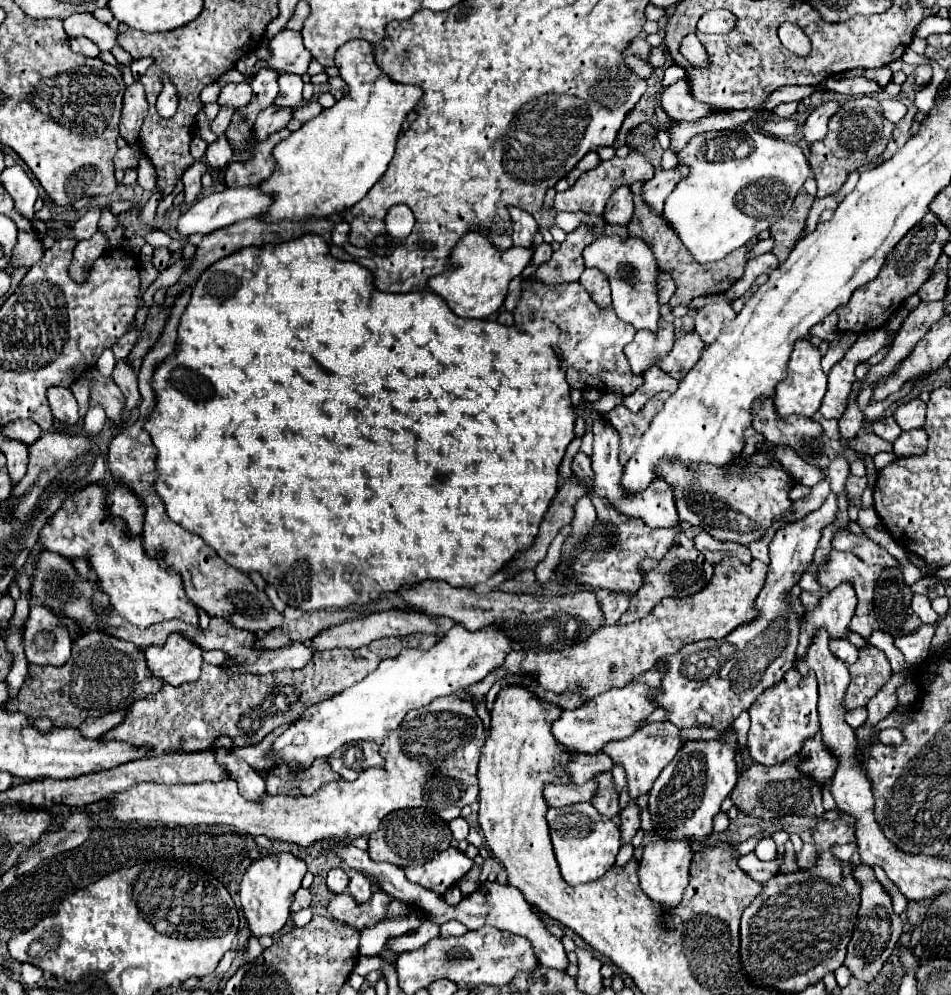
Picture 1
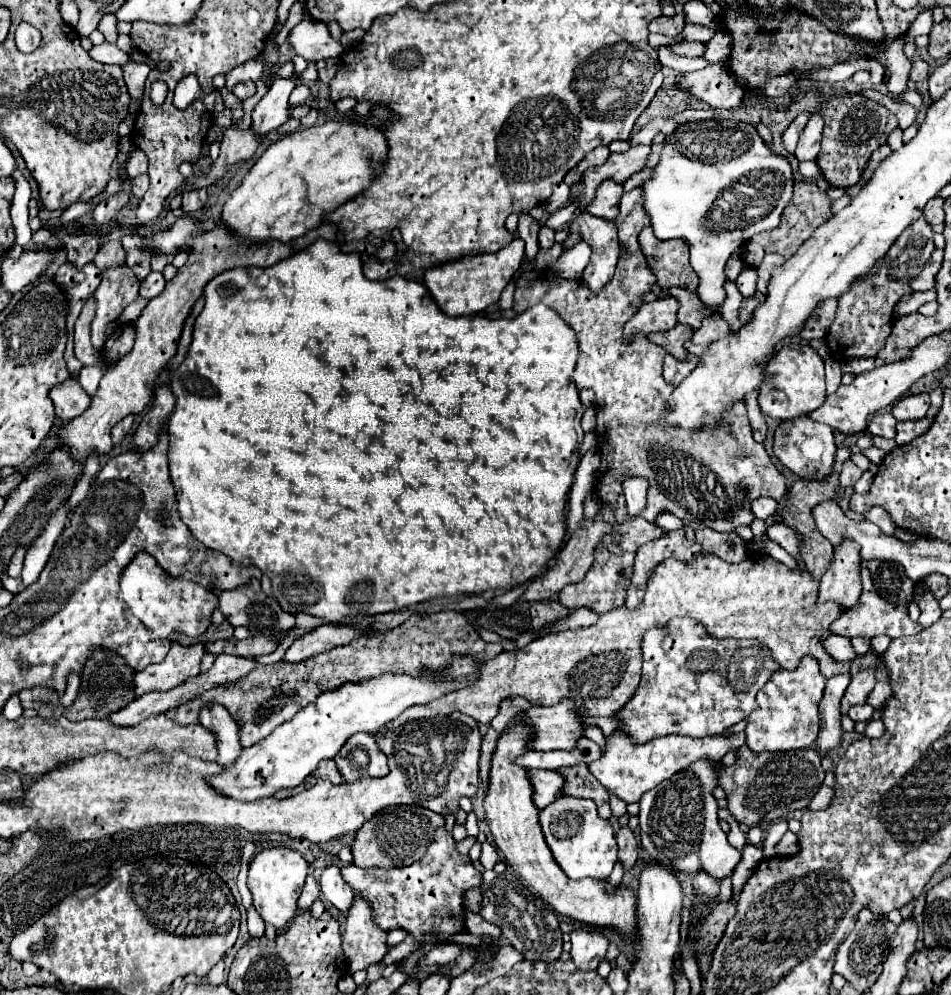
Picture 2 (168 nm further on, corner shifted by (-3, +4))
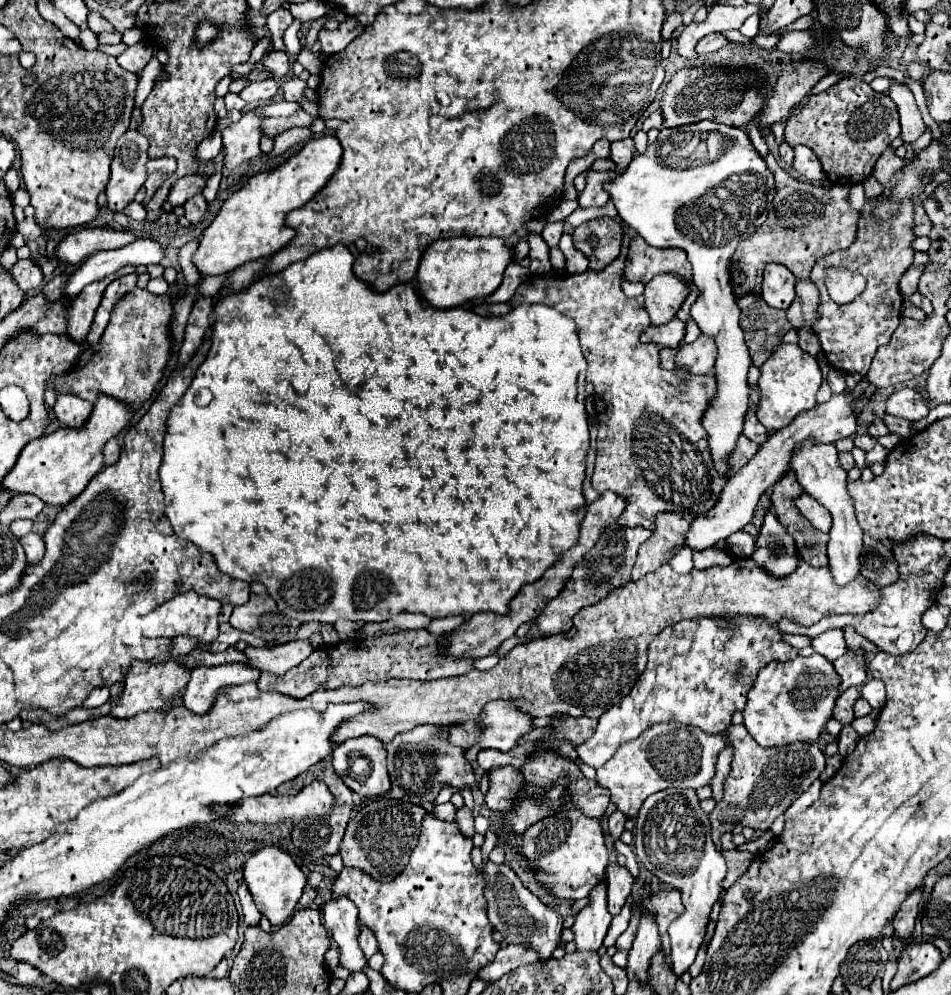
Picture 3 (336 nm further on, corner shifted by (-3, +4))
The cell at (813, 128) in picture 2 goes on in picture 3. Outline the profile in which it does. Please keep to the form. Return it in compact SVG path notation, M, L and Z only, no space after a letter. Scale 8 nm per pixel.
M797 145L797 147L795 147L793 169L795 169L799 175L807 177L809 181L821 181L821 179L825 179L825 173L823 173L823 169L821 169L819 159L817 159L815 153L813 153L809 147L805 147L805 145Z

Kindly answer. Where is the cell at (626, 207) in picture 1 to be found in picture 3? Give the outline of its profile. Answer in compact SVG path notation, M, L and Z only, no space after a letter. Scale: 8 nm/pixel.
M587 171L587 185L579 193L579 205L581 207L603 207L609 201L609 195L603 191L603 183L611 181L615 177L615 171Z

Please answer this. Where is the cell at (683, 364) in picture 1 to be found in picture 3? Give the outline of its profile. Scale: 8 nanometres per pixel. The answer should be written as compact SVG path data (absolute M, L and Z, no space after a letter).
M675 317L669 323L659 325L659 327L649 325L645 329L641 341L643 343L657 343L661 347L673 347L673 349L677 349L681 345L683 337L685 337L685 323Z

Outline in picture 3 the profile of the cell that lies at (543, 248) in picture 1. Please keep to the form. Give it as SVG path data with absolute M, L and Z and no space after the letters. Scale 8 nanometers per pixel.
M547 223L541 237L547 241L549 247L555 247L559 243L559 237L563 235L563 223Z

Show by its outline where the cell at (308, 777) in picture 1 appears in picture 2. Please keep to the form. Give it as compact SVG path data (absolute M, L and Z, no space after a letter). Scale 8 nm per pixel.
M323 761L323 763L321 763L321 777L323 777L323 779L329 779L329 781L335 783L335 785L343 783L343 777L341 777L341 773L339 773L339 769L335 767L333 761Z

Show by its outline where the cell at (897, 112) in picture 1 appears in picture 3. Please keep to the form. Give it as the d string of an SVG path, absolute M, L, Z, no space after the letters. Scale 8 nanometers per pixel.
M889 147L877 161L875 169L873 169L873 177L881 183L887 185L887 181L891 181L891 177L895 177L895 173L899 171L899 167L903 167L903 159L899 159L895 155L895 149Z

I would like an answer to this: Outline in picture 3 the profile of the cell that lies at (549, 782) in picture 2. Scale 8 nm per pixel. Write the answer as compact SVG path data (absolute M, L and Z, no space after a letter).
M499 767L487 771L489 791L485 793L485 803L493 811L509 811L515 803L515 795L523 785L523 777L515 767Z

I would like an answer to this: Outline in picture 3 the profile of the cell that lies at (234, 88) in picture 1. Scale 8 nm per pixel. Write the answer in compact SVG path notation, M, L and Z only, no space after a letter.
M267 79L267 81L259 81L259 83L251 83L249 87L245 87L241 91L241 99L247 101L247 105L259 105L259 103L265 103L269 99L275 97L279 85L275 79Z

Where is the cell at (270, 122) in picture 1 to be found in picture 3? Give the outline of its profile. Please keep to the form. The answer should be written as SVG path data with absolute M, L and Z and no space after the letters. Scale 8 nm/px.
M189 175L189 177L181 177L175 181L175 185L171 187L169 191L169 197L167 197L167 203L171 207L181 207L185 205L195 193L201 193L203 187L207 183L207 177L205 175Z

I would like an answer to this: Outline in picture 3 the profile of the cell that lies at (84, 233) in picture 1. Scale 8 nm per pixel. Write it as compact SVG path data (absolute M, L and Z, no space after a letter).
M127 129L123 137L119 137L117 147L115 147L115 159L111 163L111 181L107 185L107 199L109 199L109 211L121 211L127 207L133 199L139 187L147 179L147 161L149 161L149 141L147 135L139 133L137 129Z

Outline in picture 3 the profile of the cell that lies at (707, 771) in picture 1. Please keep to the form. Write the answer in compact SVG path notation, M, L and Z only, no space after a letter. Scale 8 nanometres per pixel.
M665 789L643 803L635 821L635 855L661 883L681 891L685 911L669 925L671 935L671 969L681 977L697 957L705 939L709 913L721 895L721 881L725 879L727 865L723 855L711 841L709 817L699 807L693 789Z

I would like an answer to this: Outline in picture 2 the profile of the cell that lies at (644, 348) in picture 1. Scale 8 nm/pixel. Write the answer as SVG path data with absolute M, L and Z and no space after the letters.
M665 297L657 299L653 303L643 305L623 327L623 337L625 341L631 341L637 333L649 335L655 331L669 331L677 319L675 313L679 309L679 303L675 297Z

